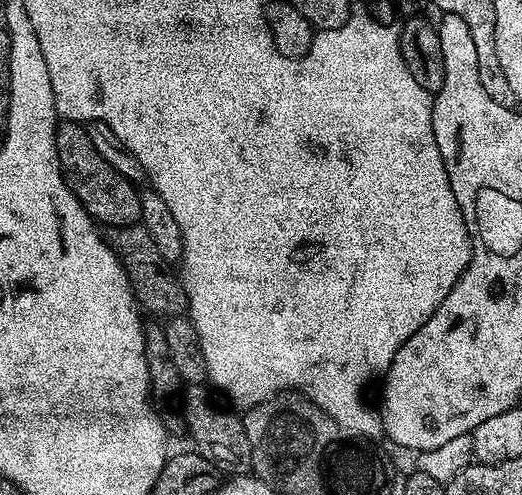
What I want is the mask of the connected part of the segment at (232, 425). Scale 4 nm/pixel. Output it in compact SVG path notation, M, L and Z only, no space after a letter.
M205 384L200 385L186 385L184 389L184 397L186 393L186 402L182 405L180 410L181 416L186 423L186 433L188 437L194 440L193 448L204 459L208 459L216 468L226 475L246 475L253 470L252 463L252 447L248 447L248 431L244 431L244 423L239 414L229 413L226 409L221 409L216 402L210 398L211 390Z

